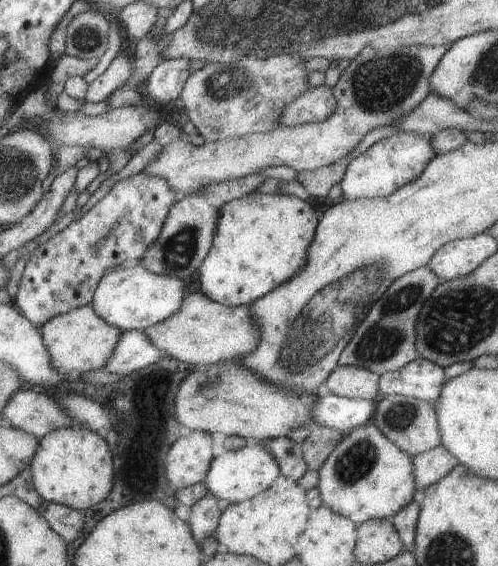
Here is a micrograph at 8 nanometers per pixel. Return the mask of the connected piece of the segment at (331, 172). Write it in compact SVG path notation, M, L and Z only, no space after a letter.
M342 159L323 168L299 171L298 181L309 191L310 195L314 197L326 197L330 188L335 183L342 181L346 170L346 161Z

